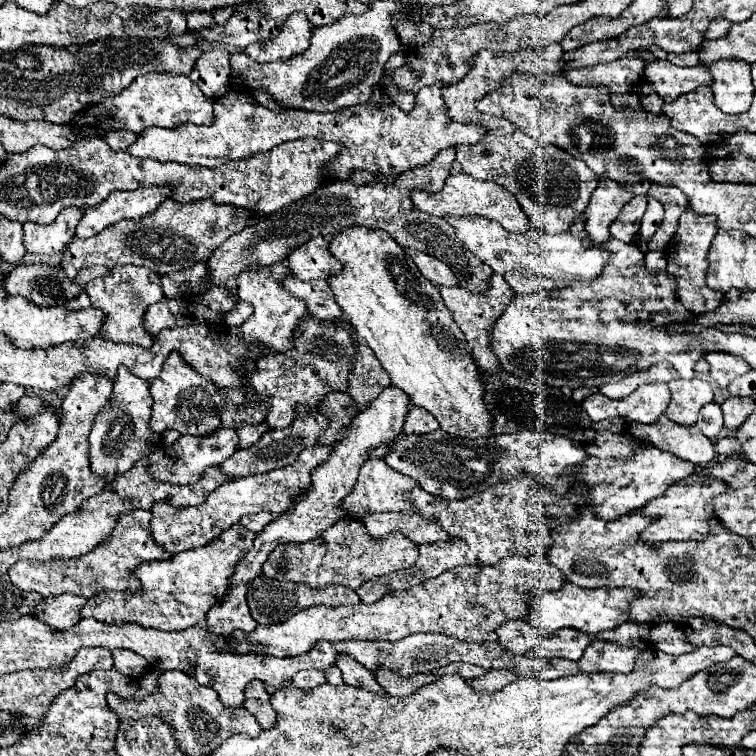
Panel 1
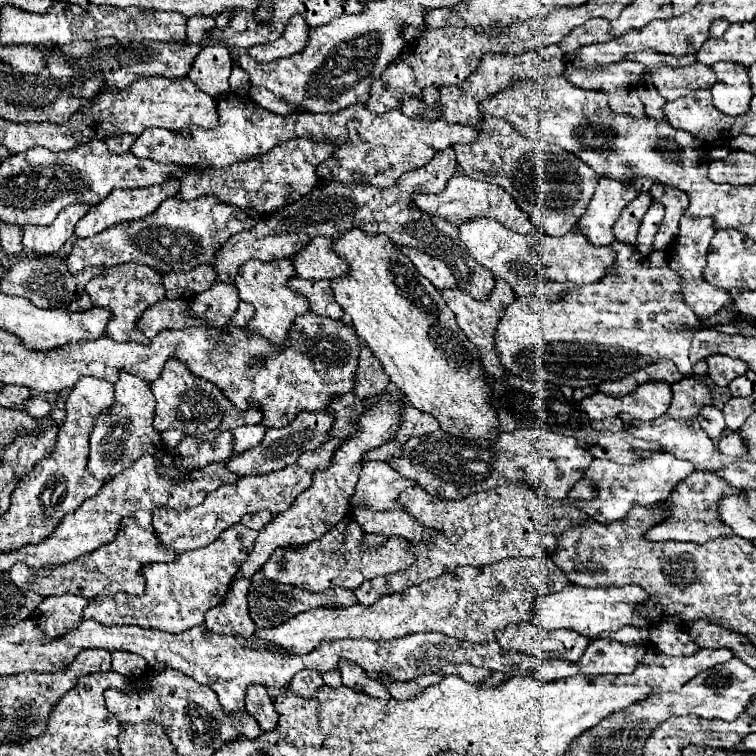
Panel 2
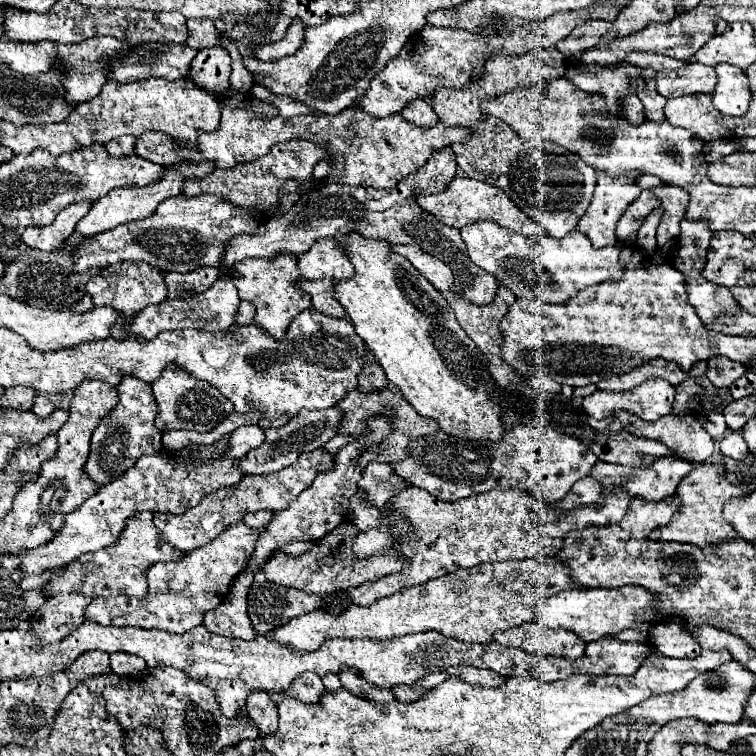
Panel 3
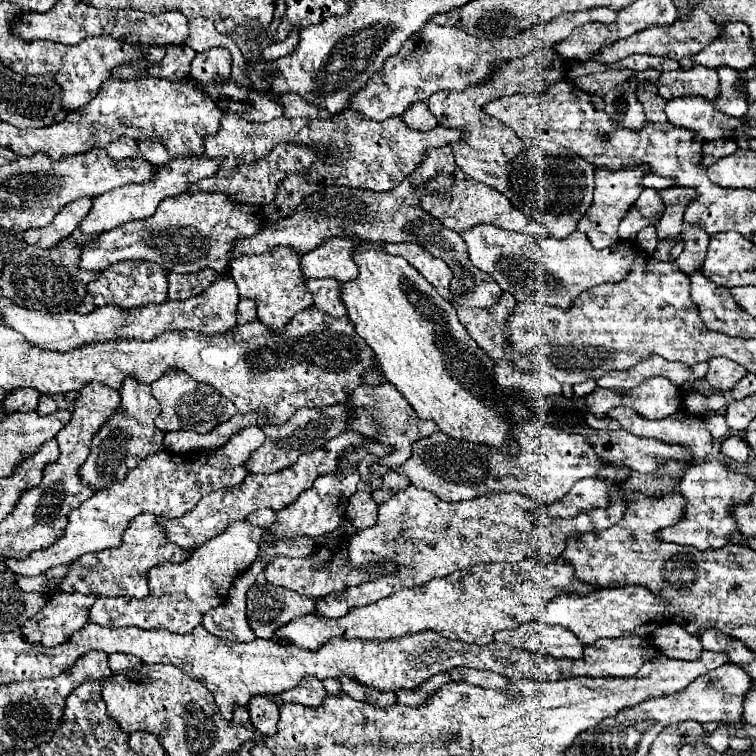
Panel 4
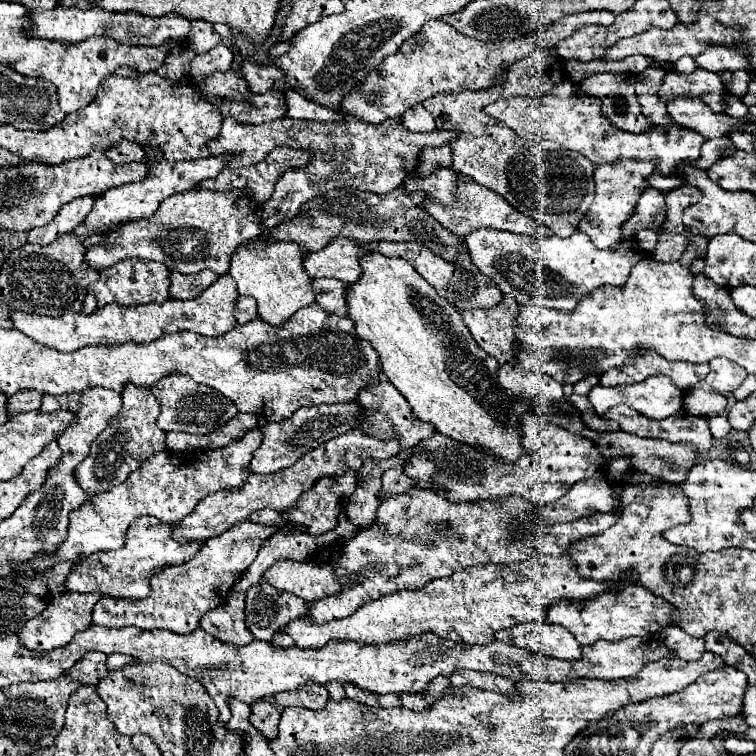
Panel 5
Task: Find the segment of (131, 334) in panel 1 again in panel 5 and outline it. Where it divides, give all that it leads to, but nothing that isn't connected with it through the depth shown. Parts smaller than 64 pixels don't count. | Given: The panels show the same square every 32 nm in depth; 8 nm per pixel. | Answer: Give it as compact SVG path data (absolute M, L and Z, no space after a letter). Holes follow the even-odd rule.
M122 260L100 272L100 278L88 286L88 294L92 294L98 306L118 304L118 306L138 306L150 302L166 302L168 286L170 286L170 270L164 264L148 262L148 260Z

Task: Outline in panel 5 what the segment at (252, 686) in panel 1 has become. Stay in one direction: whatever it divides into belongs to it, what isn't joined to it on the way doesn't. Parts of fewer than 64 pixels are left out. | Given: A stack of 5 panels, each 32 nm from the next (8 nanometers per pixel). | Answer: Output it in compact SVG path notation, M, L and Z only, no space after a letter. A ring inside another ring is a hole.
M256 700L252 702L252 714L250 714L250 722L256 730L260 730L266 738L276 738L278 736L278 720L280 720L280 712L274 704L270 704L268 700Z

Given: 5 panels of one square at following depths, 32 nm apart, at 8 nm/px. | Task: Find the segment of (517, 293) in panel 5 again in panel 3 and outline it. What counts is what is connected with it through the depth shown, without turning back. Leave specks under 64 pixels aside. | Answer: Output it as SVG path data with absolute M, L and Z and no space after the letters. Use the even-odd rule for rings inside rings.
M478 220L474 224L464 226L462 240L470 250L470 258L488 272L492 272L500 284L508 286L516 302L544 302L544 304L560 304L574 296L578 290L600 284L604 280L616 280L622 276L620 250L616 246L594 248L590 240L576 232L566 234L564 238L552 236L522 236L492 220Z

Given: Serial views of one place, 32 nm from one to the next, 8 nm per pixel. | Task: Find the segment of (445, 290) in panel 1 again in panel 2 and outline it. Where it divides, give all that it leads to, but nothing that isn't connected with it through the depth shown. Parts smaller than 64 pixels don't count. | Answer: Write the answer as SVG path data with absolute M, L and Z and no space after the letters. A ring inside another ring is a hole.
M496 276L494 280L494 290L490 292L492 296L486 298L486 300L476 300L472 298L470 294L458 290L458 288L448 288L448 290L442 290L442 296L448 304L448 308L454 312L456 316L456 322L460 326L460 330L466 334L466 338L476 346L478 350L478 356L480 356L480 364L484 366L484 370L500 380L504 380L504 376L508 376L508 372L504 370L504 366L500 364L498 356L496 356L496 350L494 350L494 330L496 330L496 324L500 320L500 316L504 316L504 310L508 304L512 304L512 300L516 298L512 288L508 288L508 284L504 284L502 278Z

